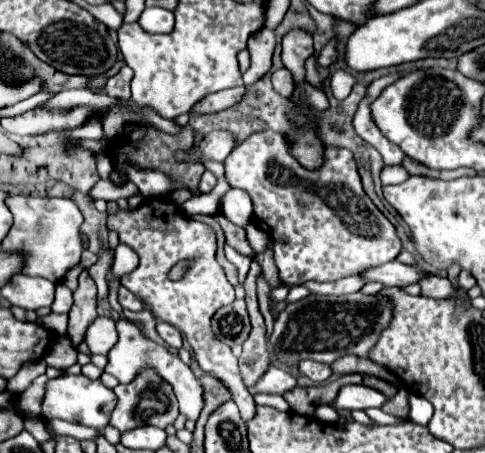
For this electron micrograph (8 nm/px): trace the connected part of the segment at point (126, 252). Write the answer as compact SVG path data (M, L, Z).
M118 244L114 264L112 264L114 278L120 282L120 276L124 276L128 270L136 268L136 264L138 264L136 252L132 252L132 248L128 248L128 244Z

